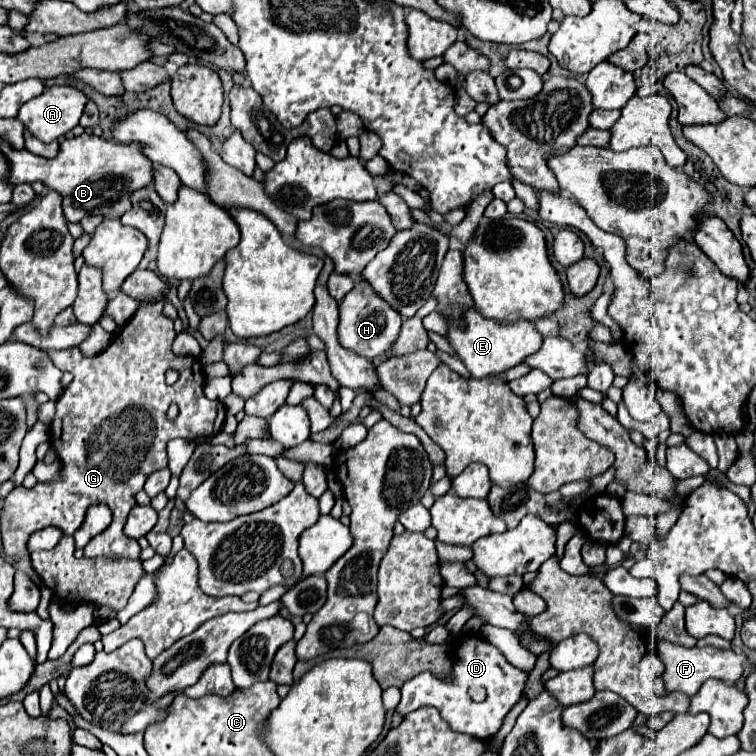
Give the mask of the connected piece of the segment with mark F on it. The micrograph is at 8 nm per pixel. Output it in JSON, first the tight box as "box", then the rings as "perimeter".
{"box":[657,641,745,697],"perimeter":[[[659,641],[657,649],[659,649],[659,657],[665,665],[663,681],[665,681],[667,691],[681,691],[681,693],[691,697],[691,695],[695,695],[695,691],[699,691],[699,687],[707,679],[719,679],[723,683],[733,685],[743,675],[745,655],[737,655],[735,651],[721,651],[715,647],[691,647],[691,649],[687,649],[687,647],[669,643],[669,641]]]}

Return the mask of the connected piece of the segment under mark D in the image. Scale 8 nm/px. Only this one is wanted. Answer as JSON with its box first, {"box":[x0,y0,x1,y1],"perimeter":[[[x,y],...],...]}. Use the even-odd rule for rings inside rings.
{"box":[395,633,529,741],"perimeter":[[[471,633],[463,635],[459,645],[455,647],[455,661],[449,675],[437,675],[431,671],[415,675],[401,687],[401,703],[395,711],[405,717],[421,705],[433,705],[439,709],[441,717],[453,731],[467,733],[485,741],[497,733],[503,717],[519,701],[527,679],[529,671],[513,667],[507,659],[501,657],[497,647],[493,647],[481,635]],[[477,689],[485,693],[485,699],[473,699],[473,693],[477,693]]]}

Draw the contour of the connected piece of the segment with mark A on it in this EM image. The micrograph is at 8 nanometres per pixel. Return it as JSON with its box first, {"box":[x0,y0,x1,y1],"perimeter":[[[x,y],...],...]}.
{"box":[19,85,87,143],"perimeter":[[[53,85],[45,89],[41,95],[37,95],[35,99],[29,99],[27,103],[23,103],[23,107],[19,109],[19,119],[25,125],[25,129],[31,131],[37,139],[41,139],[43,143],[51,143],[79,123],[85,103],[87,103],[87,97],[79,89],[71,85]]]}

